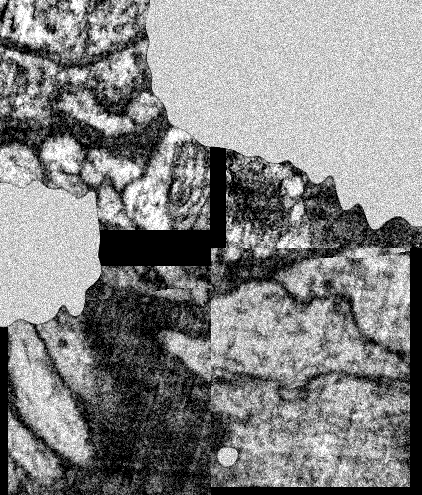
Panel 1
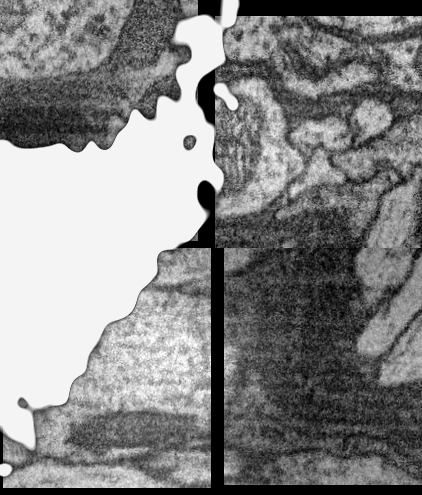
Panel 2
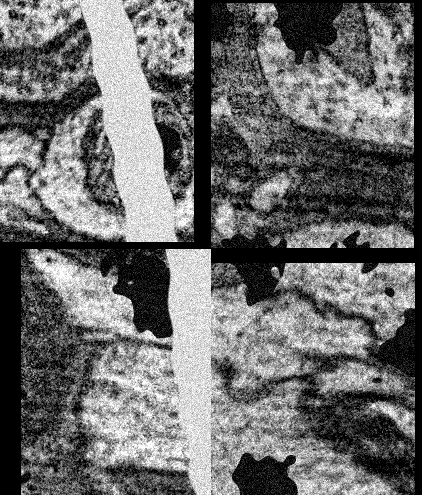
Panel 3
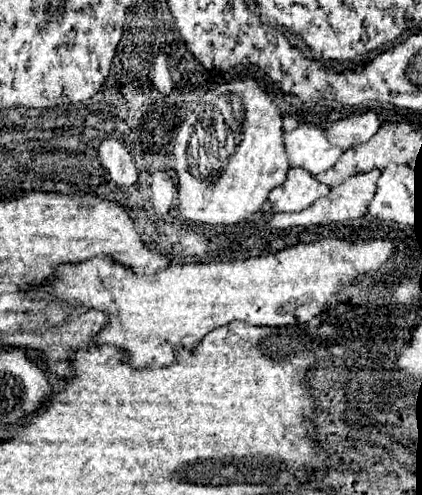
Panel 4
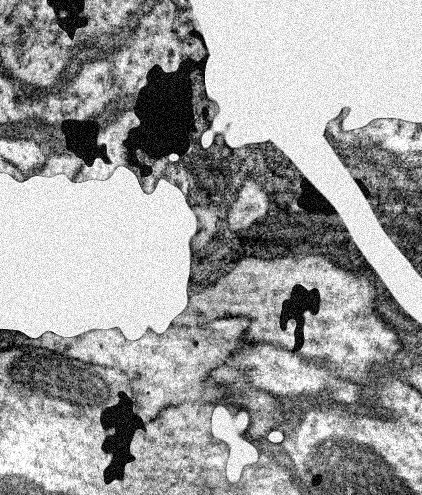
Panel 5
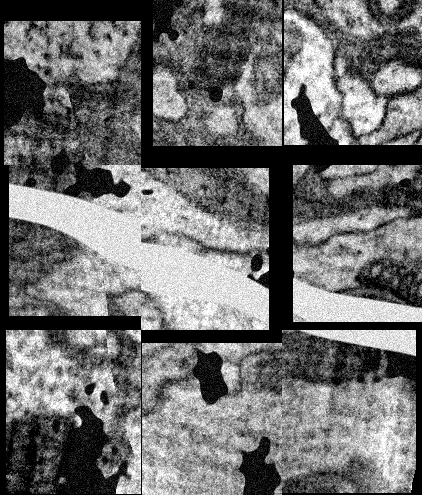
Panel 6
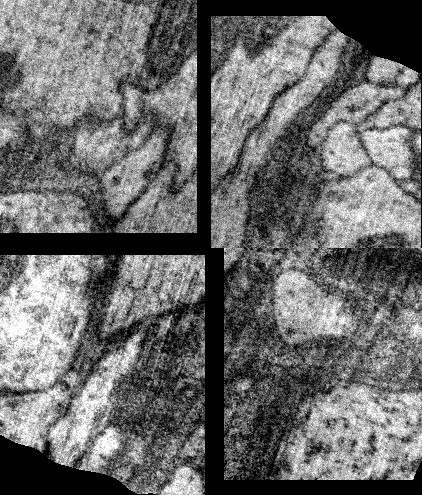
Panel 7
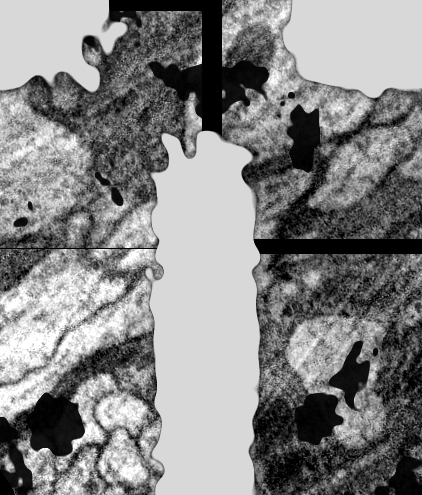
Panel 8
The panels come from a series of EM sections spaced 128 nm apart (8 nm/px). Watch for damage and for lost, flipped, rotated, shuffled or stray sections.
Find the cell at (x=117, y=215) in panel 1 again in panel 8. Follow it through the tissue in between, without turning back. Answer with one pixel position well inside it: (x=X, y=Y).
(x=125, y=409)

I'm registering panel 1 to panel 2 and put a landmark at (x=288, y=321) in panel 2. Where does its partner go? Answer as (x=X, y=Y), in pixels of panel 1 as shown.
(x=103, y=412)

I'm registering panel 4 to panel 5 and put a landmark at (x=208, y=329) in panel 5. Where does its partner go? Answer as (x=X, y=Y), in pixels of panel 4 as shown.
(x=148, y=271)

